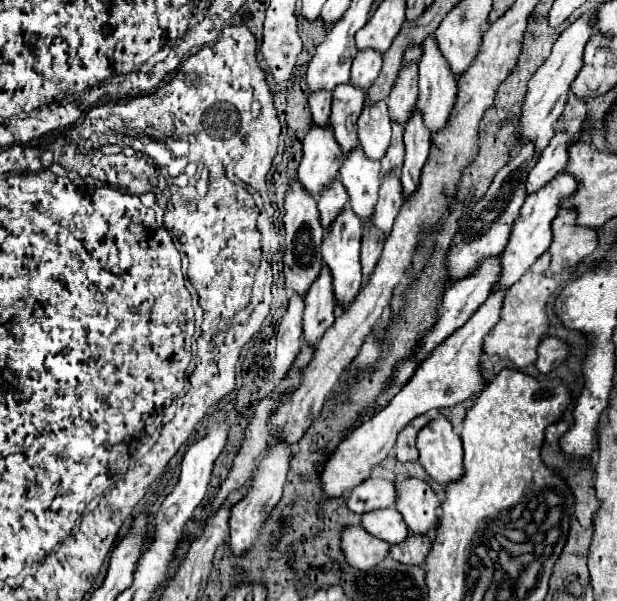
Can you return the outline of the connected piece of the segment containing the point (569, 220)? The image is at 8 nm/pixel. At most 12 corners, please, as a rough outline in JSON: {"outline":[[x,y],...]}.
{"outline":[[577,209],[553,223],[551,273],[581,263],[599,243],[577,223]]}

